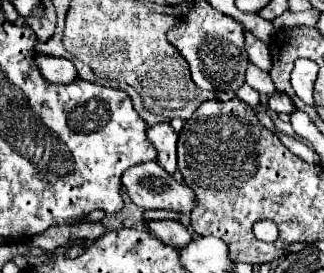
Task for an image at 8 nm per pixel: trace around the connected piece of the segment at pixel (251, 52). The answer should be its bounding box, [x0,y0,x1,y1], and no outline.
[243,29,271,71]

